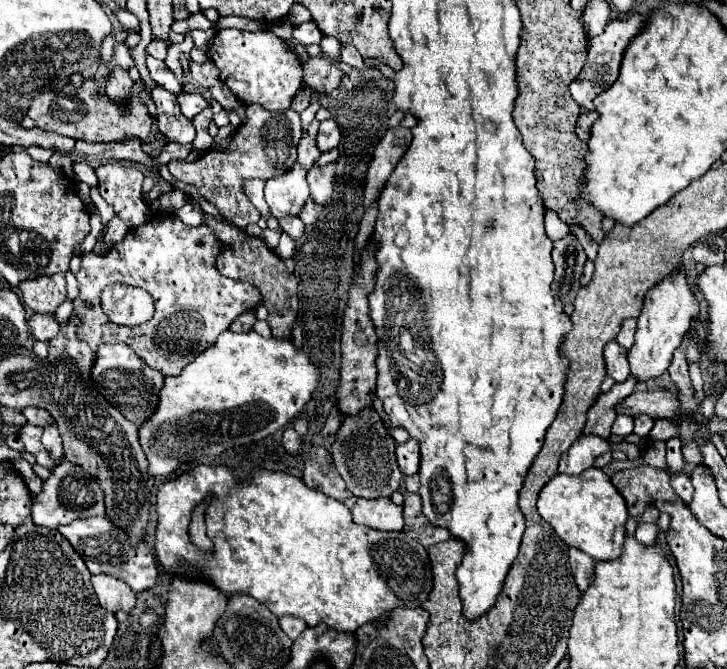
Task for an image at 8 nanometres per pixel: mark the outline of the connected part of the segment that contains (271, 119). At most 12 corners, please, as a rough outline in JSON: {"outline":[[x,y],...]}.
{"outline":[[246,106],[228,150],[172,160],[220,216],[244,230],[260,212],[242,192],[296,164],[290,108]]}

